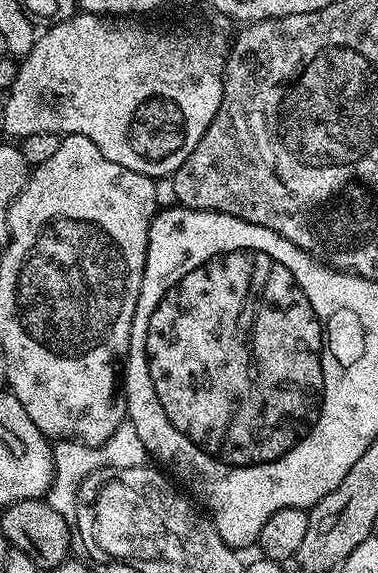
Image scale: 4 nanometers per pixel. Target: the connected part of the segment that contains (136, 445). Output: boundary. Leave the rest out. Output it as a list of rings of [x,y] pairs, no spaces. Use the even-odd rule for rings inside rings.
[[[123,422],[106,443],[98,447],[86,447],[83,443],[72,441],[57,441],[52,444],[53,449],[53,484],[49,486],[47,502],[67,521],[70,529],[77,526],[77,490],[81,488],[81,482],[95,469],[104,467],[144,467],[147,463],[147,452],[143,445],[139,432],[131,422]]]

